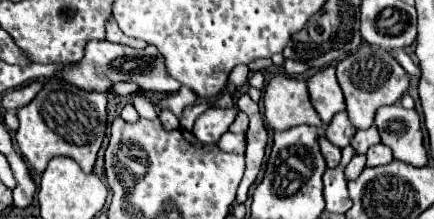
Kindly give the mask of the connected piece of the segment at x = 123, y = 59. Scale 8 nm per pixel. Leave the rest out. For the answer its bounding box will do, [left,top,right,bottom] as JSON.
[62,40,180,94]

